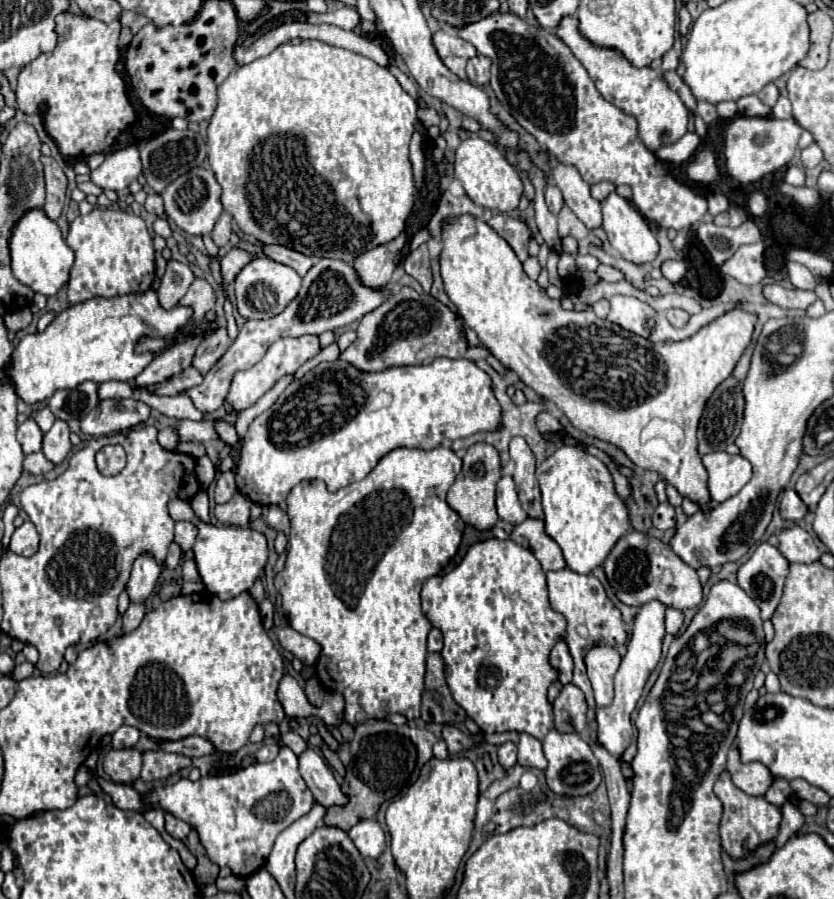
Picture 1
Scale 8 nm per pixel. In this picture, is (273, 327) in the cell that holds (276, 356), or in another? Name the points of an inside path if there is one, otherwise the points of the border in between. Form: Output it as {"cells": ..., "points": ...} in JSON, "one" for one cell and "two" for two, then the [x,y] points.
{"cells":"two","points":[[225,400],[234,376],[239,371],[249,370],[254,364],[257,364],[274,342],[285,337],[300,337],[306,334],[319,335]]}

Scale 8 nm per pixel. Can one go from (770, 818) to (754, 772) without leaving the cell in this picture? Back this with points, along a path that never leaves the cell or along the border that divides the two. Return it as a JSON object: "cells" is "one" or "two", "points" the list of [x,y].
{"cells":"two","points":[[727,769],[727,771],[730,773],[732,782],[738,788],[740,788],[742,792],[745,792],[750,796],[764,797]]}

